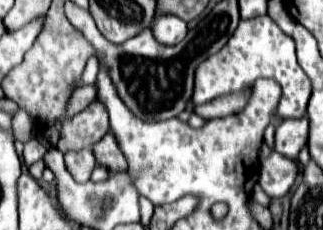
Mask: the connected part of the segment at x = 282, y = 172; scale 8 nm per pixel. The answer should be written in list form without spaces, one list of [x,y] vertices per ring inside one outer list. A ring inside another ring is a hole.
[[[271,153],[259,161],[259,185],[269,197],[283,197],[297,177],[297,161]]]

